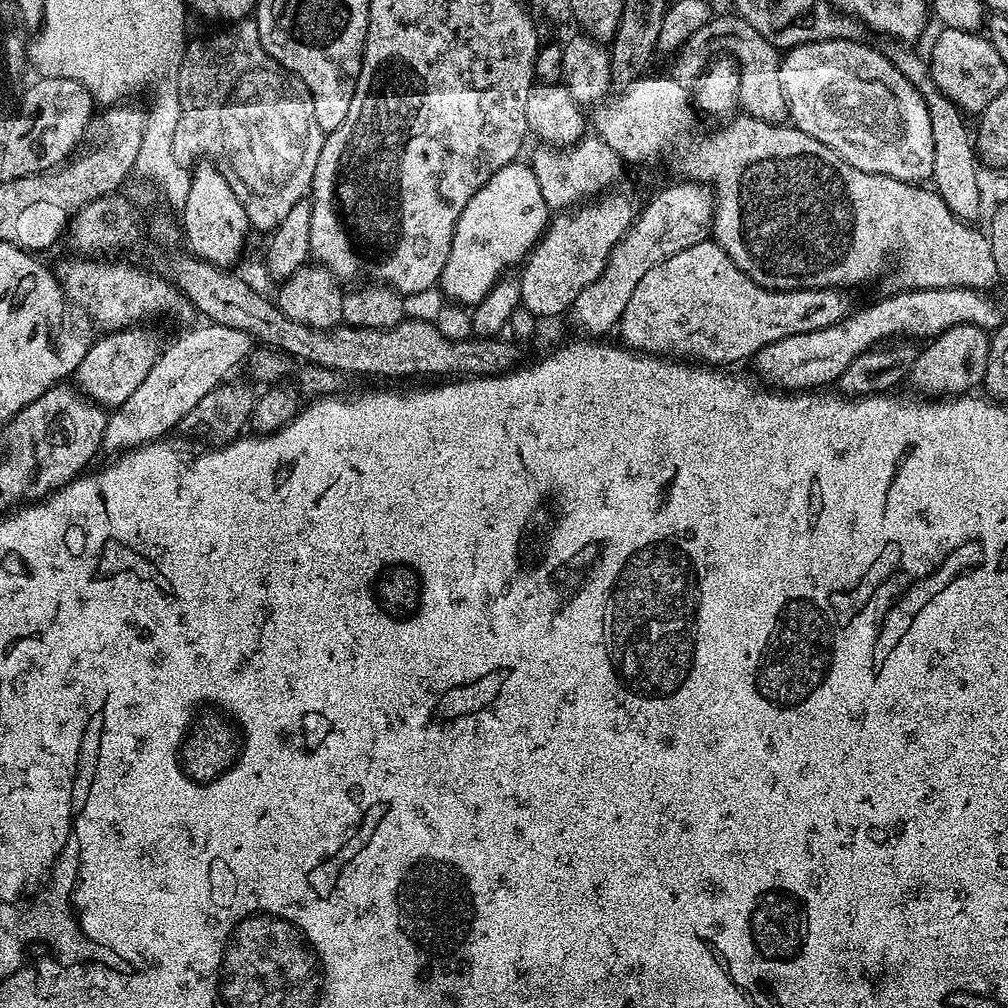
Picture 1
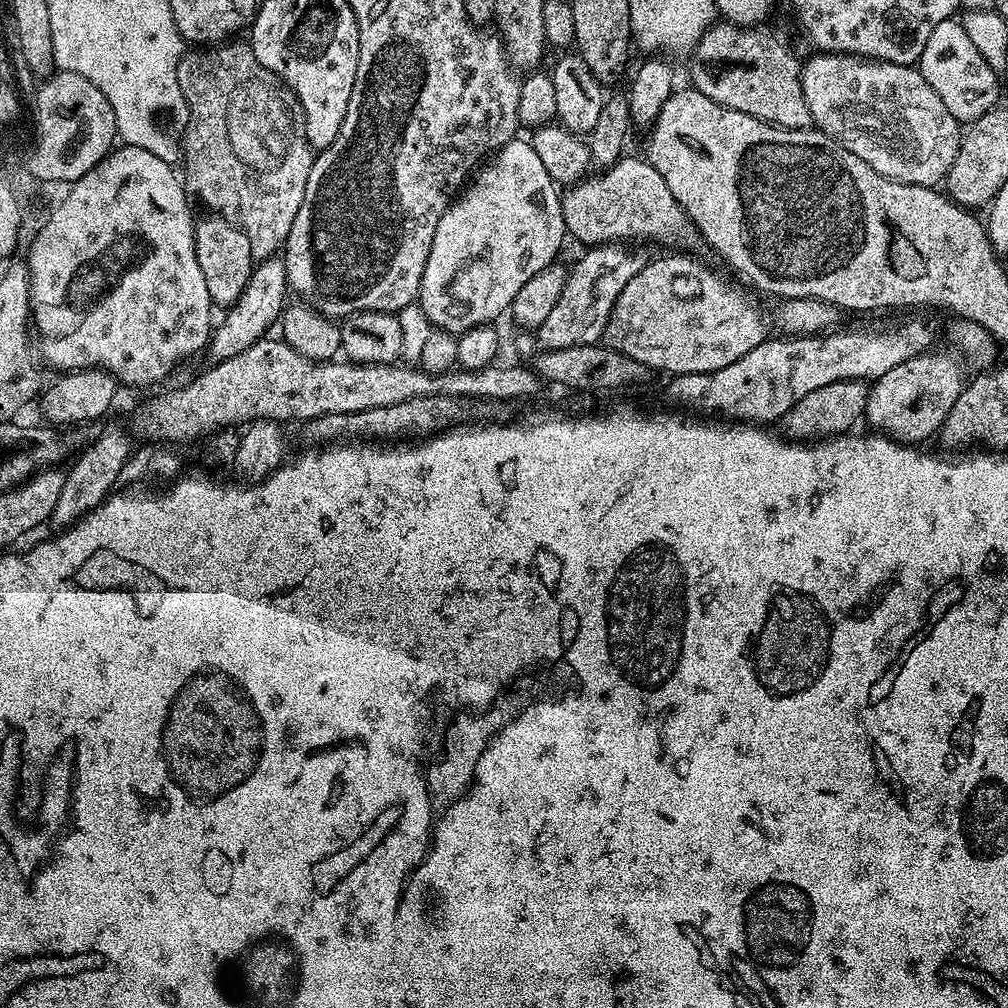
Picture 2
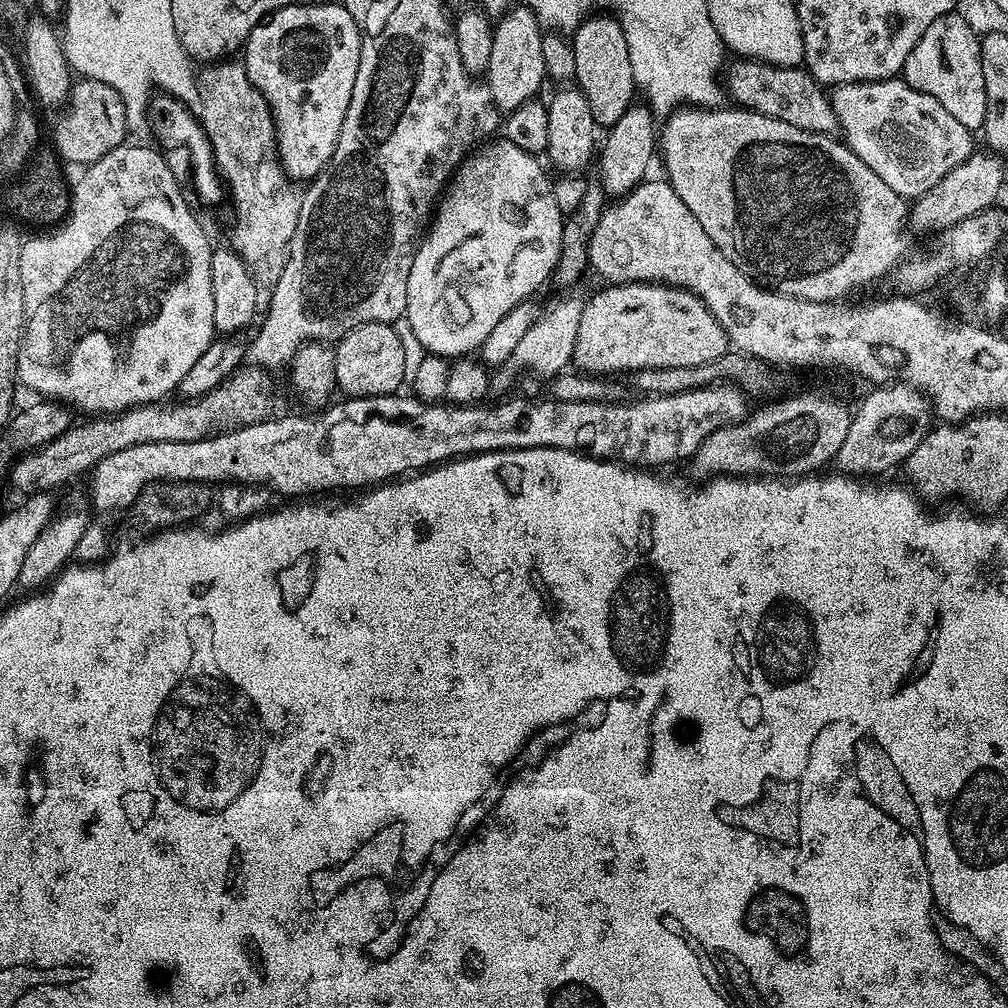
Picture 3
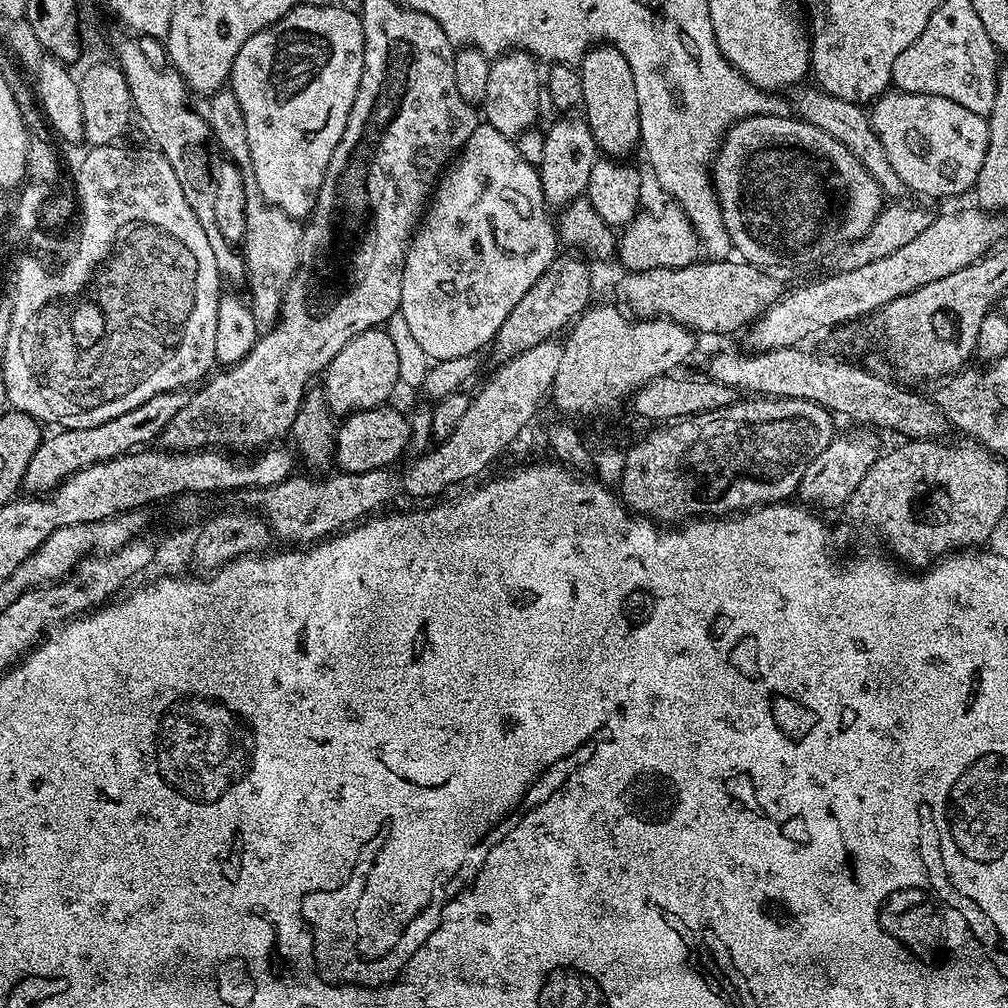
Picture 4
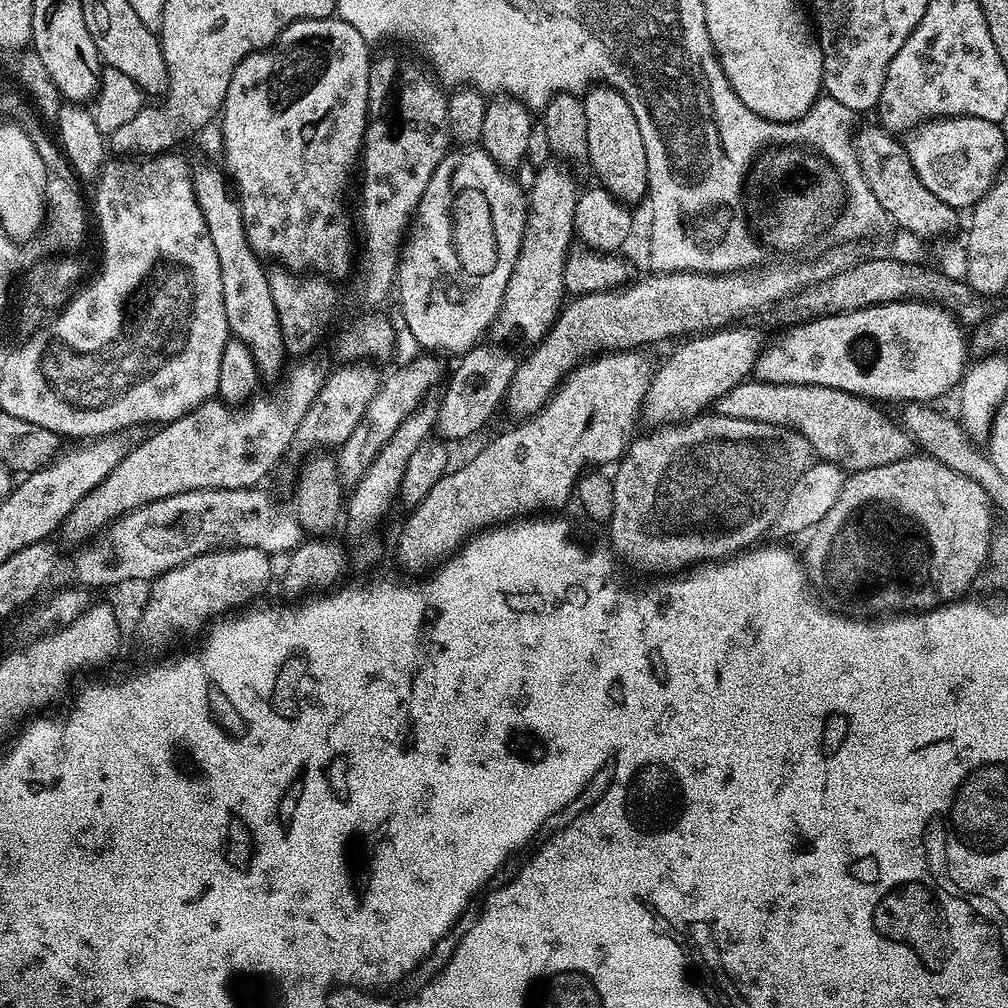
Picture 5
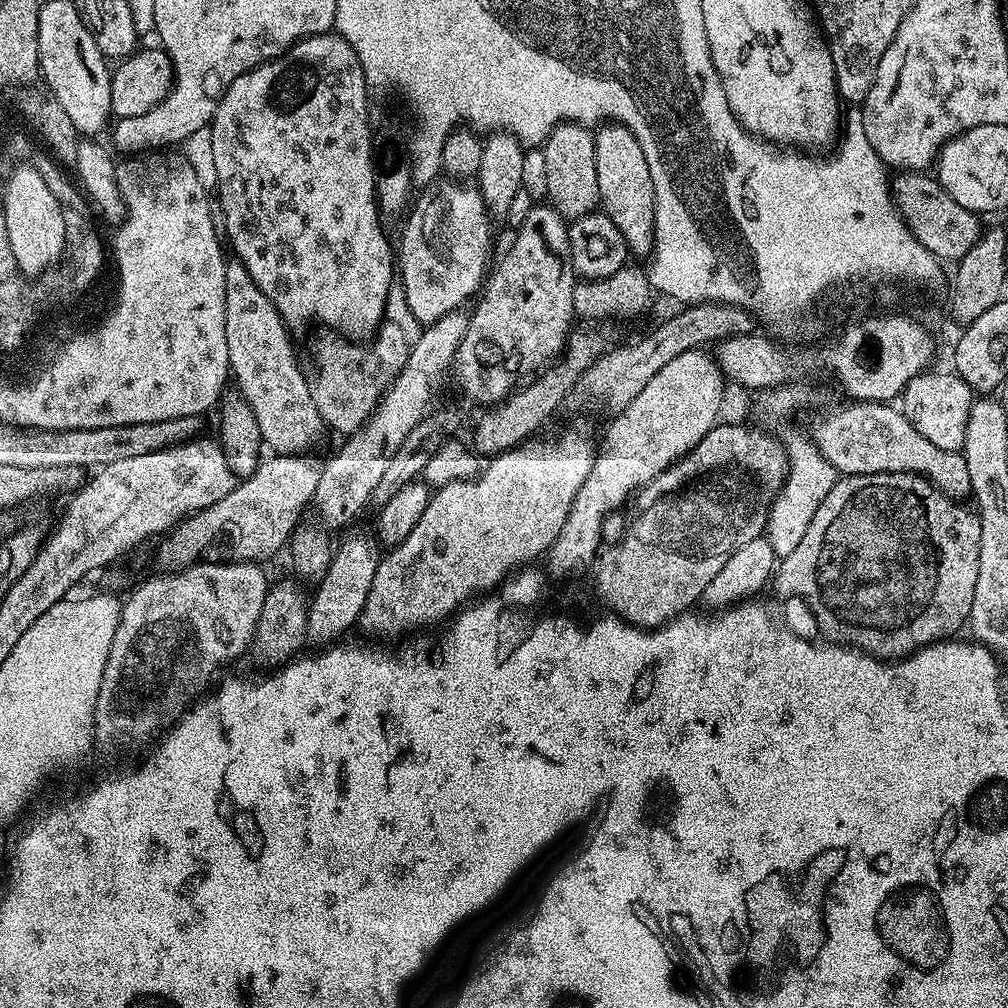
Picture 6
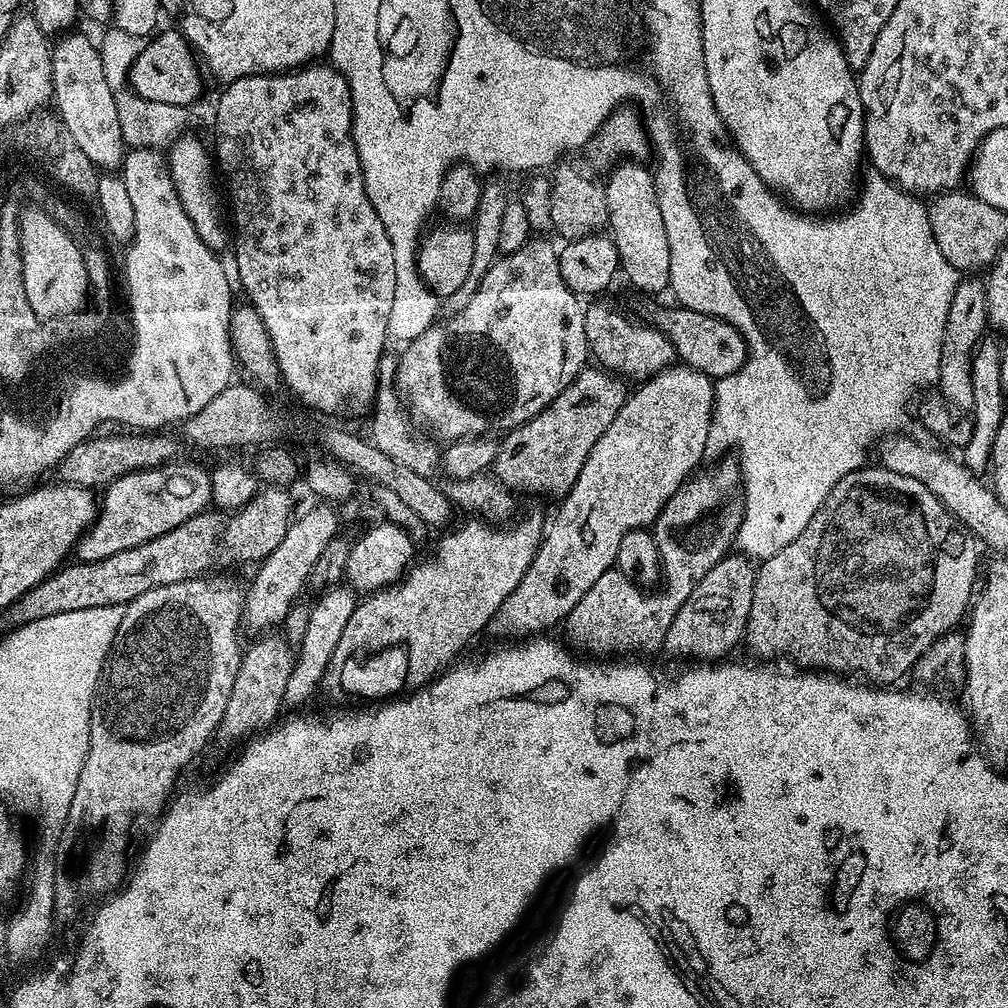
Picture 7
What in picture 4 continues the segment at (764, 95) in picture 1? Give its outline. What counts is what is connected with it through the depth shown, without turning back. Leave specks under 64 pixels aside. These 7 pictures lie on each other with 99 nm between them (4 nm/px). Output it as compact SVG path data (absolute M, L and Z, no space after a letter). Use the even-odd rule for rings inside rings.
M813 88L802 93L796 100L795 112L805 123L828 133L830 137L846 146L862 162L862 166L876 180L885 193L888 192L892 198L896 198L902 192L902 185L899 178L894 174L892 167L888 165L888 160L884 153L880 151L880 145L876 142L876 136L872 132L872 123L867 111L861 105L854 102L846 102L844 99L834 98L827 92Z

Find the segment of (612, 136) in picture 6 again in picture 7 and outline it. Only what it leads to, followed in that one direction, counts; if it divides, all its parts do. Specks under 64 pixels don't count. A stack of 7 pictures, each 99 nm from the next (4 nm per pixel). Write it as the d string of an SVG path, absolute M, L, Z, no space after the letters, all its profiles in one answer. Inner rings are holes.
M628 160L607 173L604 184L607 231L618 250L620 272L636 288L656 294L670 285L670 242L666 238L666 222L662 222L662 206L656 193L656 178L647 163Z

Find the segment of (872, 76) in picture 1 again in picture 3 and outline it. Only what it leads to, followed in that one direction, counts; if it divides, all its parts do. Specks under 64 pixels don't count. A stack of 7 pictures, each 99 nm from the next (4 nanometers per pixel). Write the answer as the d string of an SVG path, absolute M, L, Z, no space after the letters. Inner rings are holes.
M903 78L838 84L831 89L830 99L848 149L899 196L926 194L974 151L970 129L962 126L942 102L914 90Z

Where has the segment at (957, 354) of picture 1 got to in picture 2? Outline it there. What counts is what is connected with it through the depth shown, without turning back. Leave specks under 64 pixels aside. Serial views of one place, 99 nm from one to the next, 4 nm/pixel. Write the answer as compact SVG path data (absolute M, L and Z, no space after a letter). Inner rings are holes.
M929 350L907 359L877 379L867 396L865 421L875 431L891 436L900 443L922 444L939 431L950 407L958 400L964 385L961 361L957 355Z

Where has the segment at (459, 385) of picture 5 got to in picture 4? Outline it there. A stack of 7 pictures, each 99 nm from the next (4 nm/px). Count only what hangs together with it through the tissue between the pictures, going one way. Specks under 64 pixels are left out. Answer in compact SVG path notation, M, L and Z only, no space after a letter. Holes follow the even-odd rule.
M572 254L559 255L538 280L522 296L518 305L507 315L492 340L490 353L498 364L503 364L534 347L553 339L562 328L567 329L591 303L592 278L589 265Z

